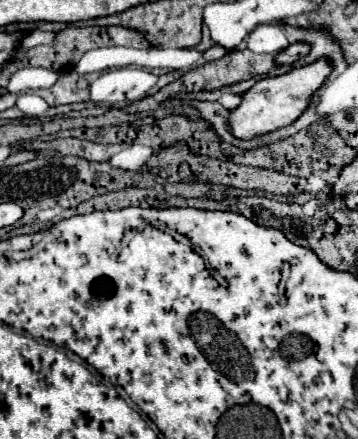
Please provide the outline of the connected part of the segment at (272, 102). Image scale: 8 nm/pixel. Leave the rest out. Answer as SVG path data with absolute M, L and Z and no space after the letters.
M316 60L314 64L294 68L288 74L276 76L276 78L262 78L258 80L248 92L242 94L240 104L230 110L228 114L228 126L232 136L240 140L252 140L256 136L264 136L268 132L274 132L278 128L284 128L292 124L308 106L310 96L322 86L326 76L330 74L330 64L326 60Z

